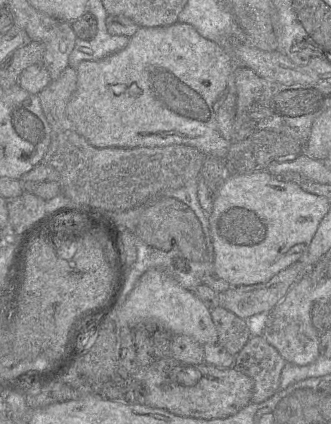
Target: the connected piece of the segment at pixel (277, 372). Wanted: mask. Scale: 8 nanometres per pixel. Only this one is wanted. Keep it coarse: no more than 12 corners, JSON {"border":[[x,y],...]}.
{"border":[[262,334],[233,367],[254,383],[252,404],[279,391],[286,363]]}

